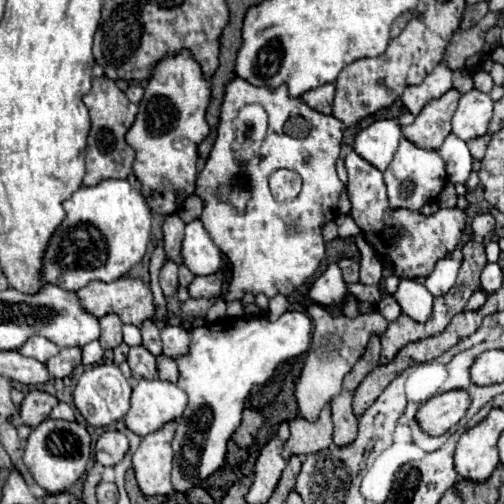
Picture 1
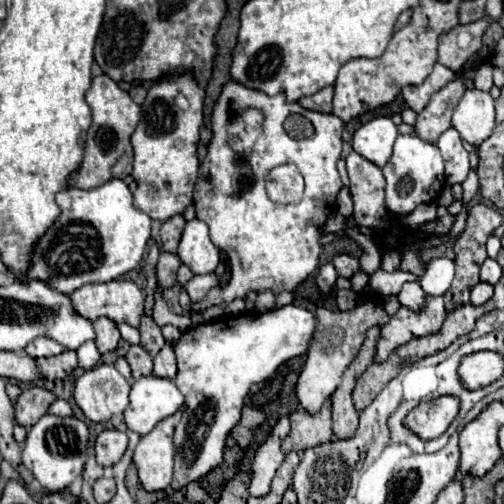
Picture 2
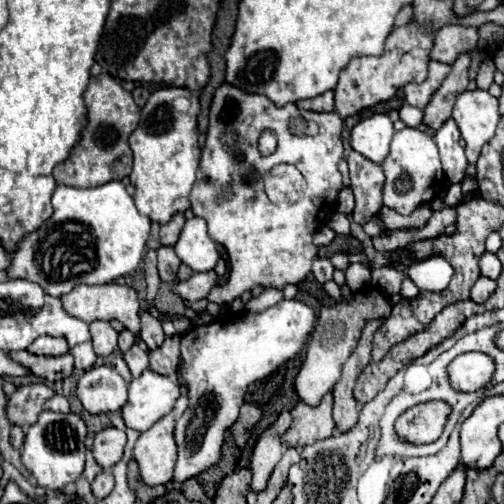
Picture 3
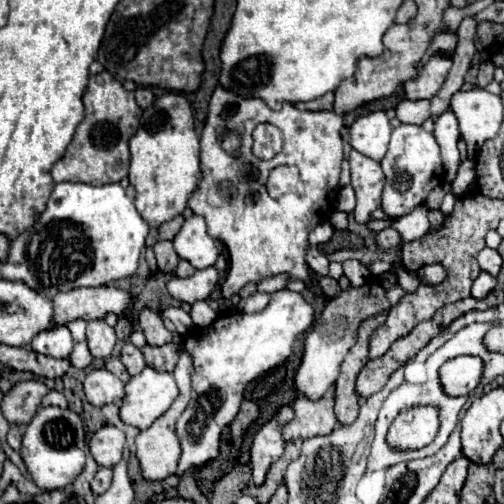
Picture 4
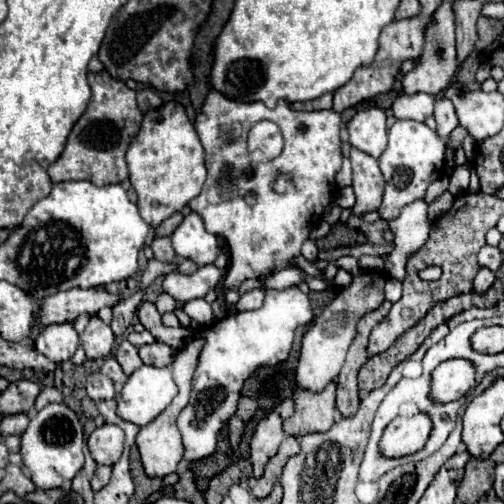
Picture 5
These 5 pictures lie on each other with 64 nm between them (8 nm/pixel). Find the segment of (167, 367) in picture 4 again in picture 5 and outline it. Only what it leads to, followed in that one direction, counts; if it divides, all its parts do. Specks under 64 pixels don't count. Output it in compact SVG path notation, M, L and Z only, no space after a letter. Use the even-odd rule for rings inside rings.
M146 344L146 346L140 346L140 358L144 364L150 364L150 366L158 366L158 368L164 368L168 364L174 362L174 356L176 356L176 348L168 348L168 344Z

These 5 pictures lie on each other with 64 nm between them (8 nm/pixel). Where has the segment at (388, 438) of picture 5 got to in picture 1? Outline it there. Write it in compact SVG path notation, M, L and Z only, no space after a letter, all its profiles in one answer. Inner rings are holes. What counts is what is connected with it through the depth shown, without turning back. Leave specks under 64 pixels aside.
M450 390L430 398L418 410L416 418L430 436L440 436L456 426L468 412L472 398L464 390Z

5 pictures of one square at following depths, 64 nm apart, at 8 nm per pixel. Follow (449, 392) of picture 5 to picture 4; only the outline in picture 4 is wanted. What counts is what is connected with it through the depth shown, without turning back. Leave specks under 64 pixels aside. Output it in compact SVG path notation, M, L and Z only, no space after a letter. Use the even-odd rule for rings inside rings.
M456 356L448 360L440 368L440 380L444 386L444 392L450 396L466 396L482 380L484 372L484 360L478 356Z

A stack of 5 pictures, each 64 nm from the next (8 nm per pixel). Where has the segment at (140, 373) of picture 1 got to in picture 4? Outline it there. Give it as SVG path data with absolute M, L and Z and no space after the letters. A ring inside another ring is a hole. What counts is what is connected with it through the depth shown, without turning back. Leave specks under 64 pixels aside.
M126 342L126 344L124 344L120 356L122 356L122 362L124 362L124 366L126 366L126 370L128 370L130 376L136 376L136 374L140 374L140 372L146 368L142 350L136 348L132 342Z

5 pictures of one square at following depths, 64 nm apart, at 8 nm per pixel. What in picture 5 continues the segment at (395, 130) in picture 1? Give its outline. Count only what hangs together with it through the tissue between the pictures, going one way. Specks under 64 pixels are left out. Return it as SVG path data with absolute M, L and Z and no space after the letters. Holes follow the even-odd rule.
M368 108L356 112L348 124L350 144L374 158L378 158L388 144L386 114L380 108Z

